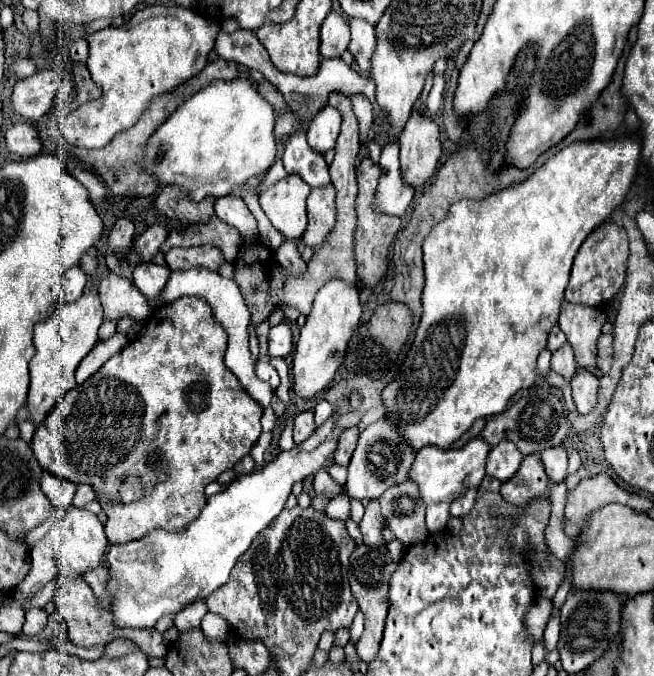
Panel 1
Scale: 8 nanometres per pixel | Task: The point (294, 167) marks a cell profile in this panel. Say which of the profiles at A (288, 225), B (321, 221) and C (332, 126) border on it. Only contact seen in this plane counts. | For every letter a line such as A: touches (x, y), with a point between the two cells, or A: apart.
A: touches (301, 179)
B: touches (321, 186)
C: touches (311, 147)

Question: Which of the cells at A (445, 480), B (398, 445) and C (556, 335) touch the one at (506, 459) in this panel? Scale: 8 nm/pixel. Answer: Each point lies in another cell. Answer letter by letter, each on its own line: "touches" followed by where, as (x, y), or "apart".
A: touches (486, 460)
B: apart
C: apart

